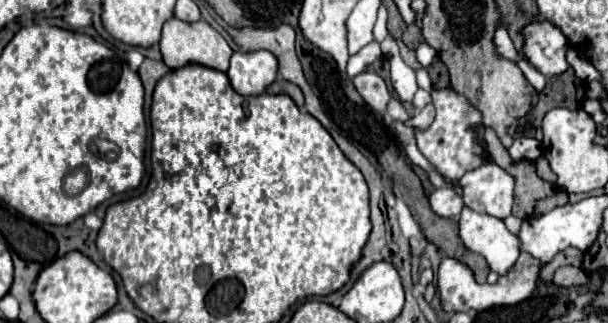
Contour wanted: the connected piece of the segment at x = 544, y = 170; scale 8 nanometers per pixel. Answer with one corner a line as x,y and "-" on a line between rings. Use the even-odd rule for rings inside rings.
539,157
539,159
535,161
535,165
537,165
537,175
539,175
543,181
547,181
547,183
555,183
555,181
557,181
557,175
551,171
551,167
549,167
549,163
547,163
545,157

